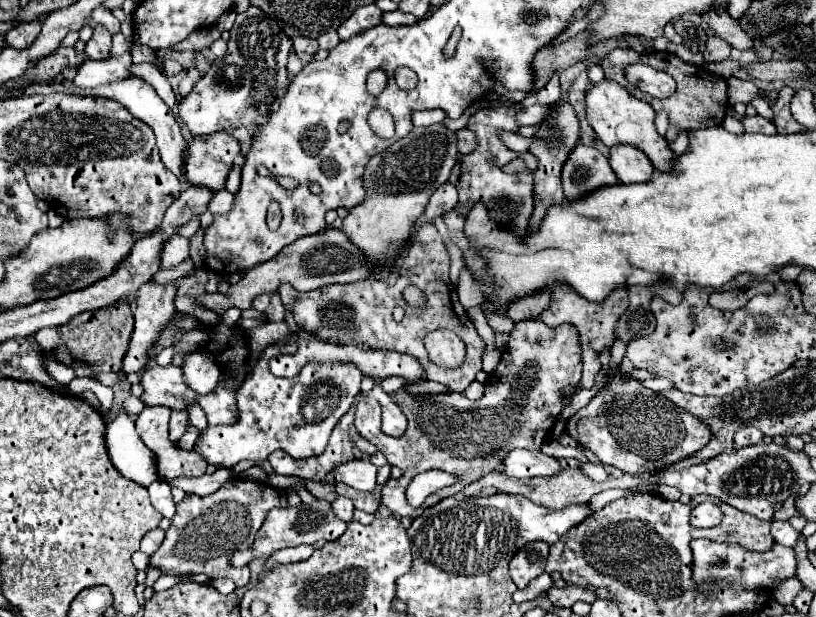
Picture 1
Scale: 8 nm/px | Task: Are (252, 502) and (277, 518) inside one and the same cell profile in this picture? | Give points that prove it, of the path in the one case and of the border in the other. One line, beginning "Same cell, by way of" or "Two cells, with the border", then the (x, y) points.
Two cells, with the border (233, 555), (236, 551), (247, 548), (247, 546), (251, 545), (251, 542), (254, 542), (256, 533), (260, 530), (268, 513), (273, 508), (288, 506)

